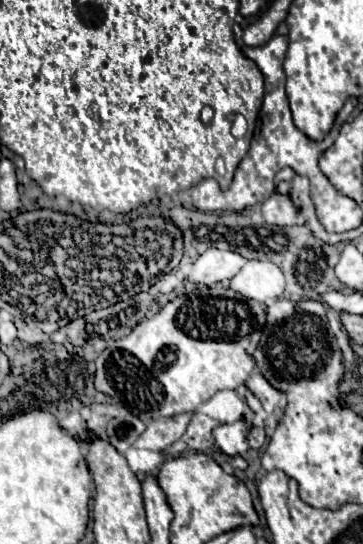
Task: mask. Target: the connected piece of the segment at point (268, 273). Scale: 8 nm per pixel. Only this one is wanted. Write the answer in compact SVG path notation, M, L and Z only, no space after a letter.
M249 260L231 280L231 288L259 302L275 302L285 296L285 276L269 260Z

